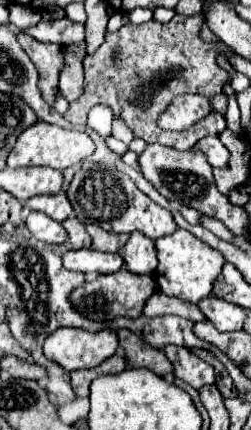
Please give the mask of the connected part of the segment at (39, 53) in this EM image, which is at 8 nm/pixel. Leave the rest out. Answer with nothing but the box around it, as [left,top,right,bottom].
[18,33,64,105]

